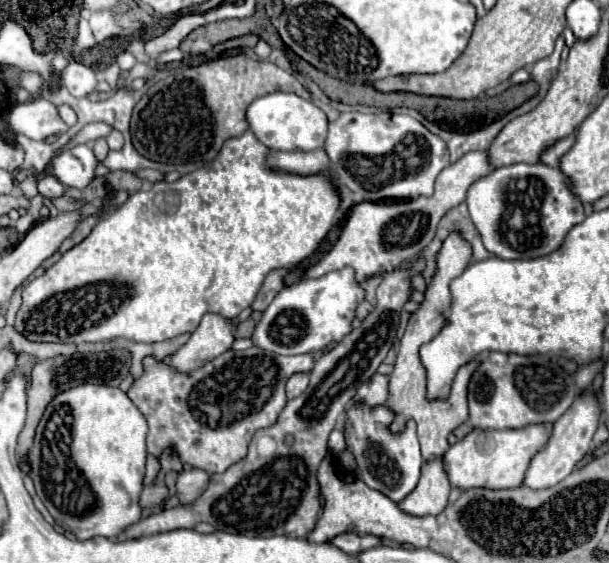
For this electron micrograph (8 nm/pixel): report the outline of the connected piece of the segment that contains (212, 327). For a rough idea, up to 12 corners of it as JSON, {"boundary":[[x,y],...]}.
{"boundary":[[206,313],[166,363],[182,373],[228,351],[234,319]]}

